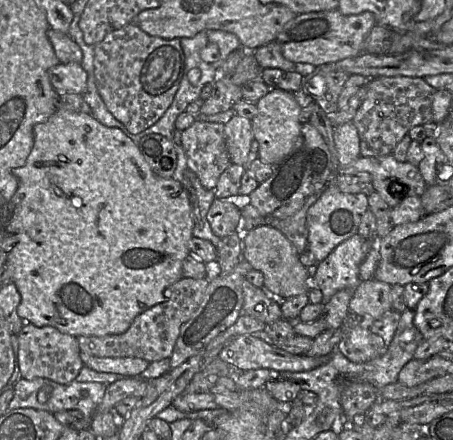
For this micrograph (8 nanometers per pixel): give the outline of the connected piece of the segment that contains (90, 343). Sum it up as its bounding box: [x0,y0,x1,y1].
[76,277,209,363]

